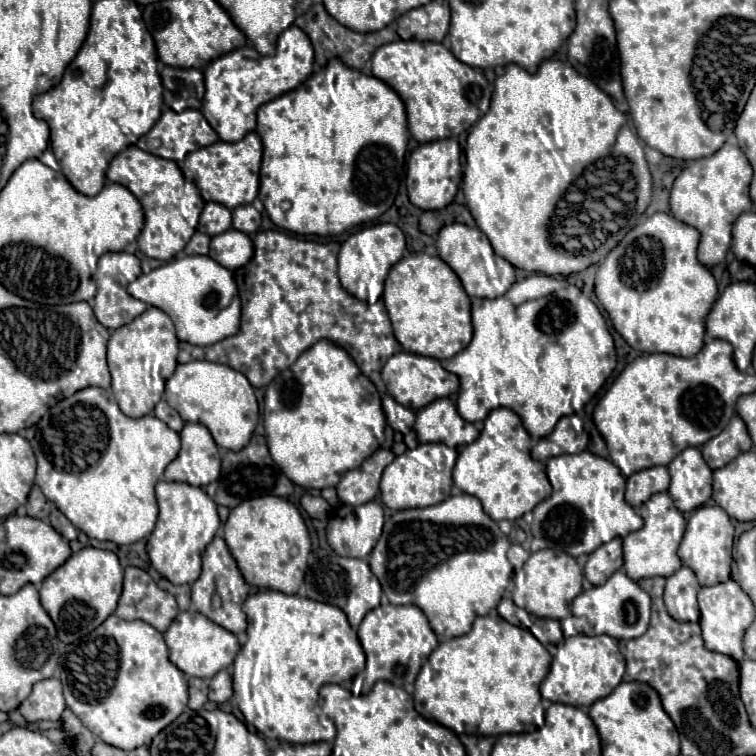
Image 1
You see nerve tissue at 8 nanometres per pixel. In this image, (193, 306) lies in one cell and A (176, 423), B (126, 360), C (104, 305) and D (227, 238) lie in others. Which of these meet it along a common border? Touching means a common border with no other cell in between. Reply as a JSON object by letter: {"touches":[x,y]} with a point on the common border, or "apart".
{"A":"apart","B":{"touches":[168,317]},"C":{"touches":[134,296]},"D":{"touches":[219,263]}}

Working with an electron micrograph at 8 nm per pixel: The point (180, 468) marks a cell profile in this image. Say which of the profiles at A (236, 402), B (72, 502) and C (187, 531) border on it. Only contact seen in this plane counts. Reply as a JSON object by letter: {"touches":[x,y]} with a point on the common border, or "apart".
{"A":{"touches":[208,431]},"B":{"touches":[175,457]},"C":{"touches":[184,482]}}

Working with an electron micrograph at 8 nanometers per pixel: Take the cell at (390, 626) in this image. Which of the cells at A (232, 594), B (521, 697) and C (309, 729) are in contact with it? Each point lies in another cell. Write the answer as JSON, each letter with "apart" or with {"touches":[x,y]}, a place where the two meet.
{"A":"apart","B":{"touches":[426,661]},"C":{"touches":[364,655]}}

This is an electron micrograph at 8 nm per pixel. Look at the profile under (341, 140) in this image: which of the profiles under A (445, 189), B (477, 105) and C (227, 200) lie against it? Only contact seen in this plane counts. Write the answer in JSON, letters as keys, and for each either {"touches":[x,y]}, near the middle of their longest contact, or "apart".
{"A":{"touches":[405,162]},"B":{"touches":[400,99]},"C":{"touches":[260,163]}}

